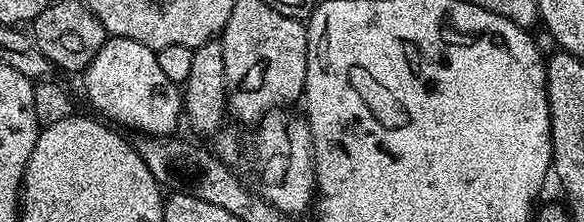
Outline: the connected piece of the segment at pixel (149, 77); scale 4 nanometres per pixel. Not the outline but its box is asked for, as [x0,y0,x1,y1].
[84,37,183,138]

